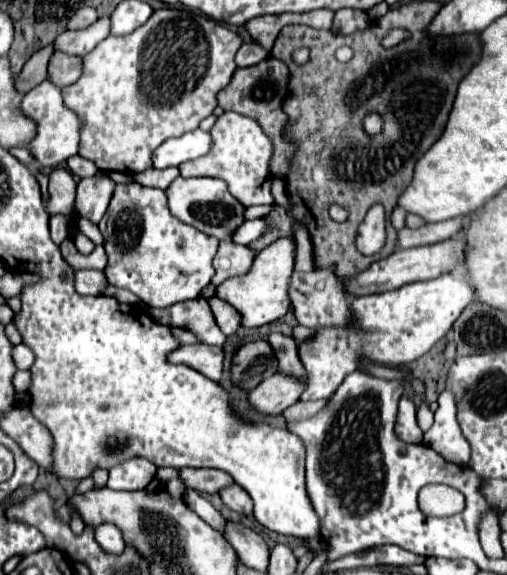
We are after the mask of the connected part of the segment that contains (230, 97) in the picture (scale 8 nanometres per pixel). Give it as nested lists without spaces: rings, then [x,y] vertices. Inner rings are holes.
[[[270,56],[256,66],[238,68],[234,72],[230,84],[224,88],[224,92],[218,94],[218,106],[222,106],[224,110],[232,110],[232,112],[238,112],[242,116],[250,116],[250,118],[258,120],[262,130],[272,138],[274,156],[272,156],[272,162],[270,162],[270,172],[276,178],[284,178],[288,174],[288,160],[294,152],[294,144],[290,144],[284,138],[286,114],[282,112],[282,102],[284,102],[284,96],[288,94],[288,90],[286,90],[288,78],[290,78],[290,74],[288,74],[286,64]]]

